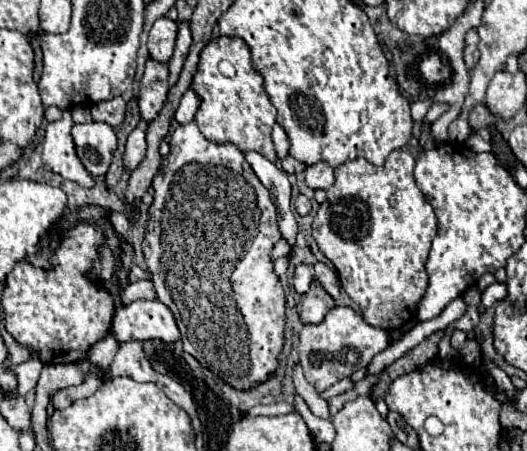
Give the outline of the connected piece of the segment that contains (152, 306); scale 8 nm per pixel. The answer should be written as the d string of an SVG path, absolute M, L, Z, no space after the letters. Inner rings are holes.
M157 299L133 301L117 309L113 315L113 335L117 341L179 341L179 329L173 313Z

